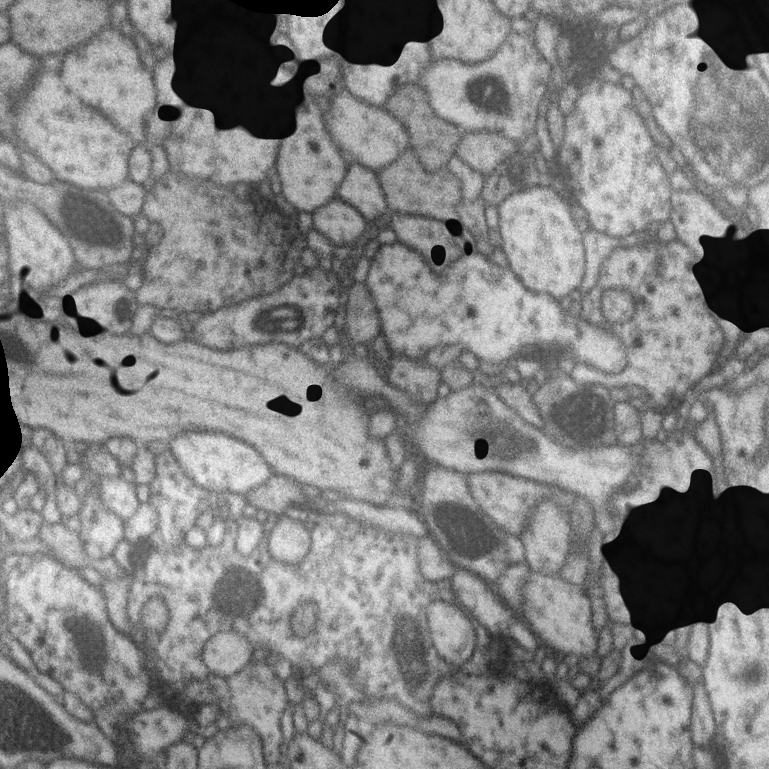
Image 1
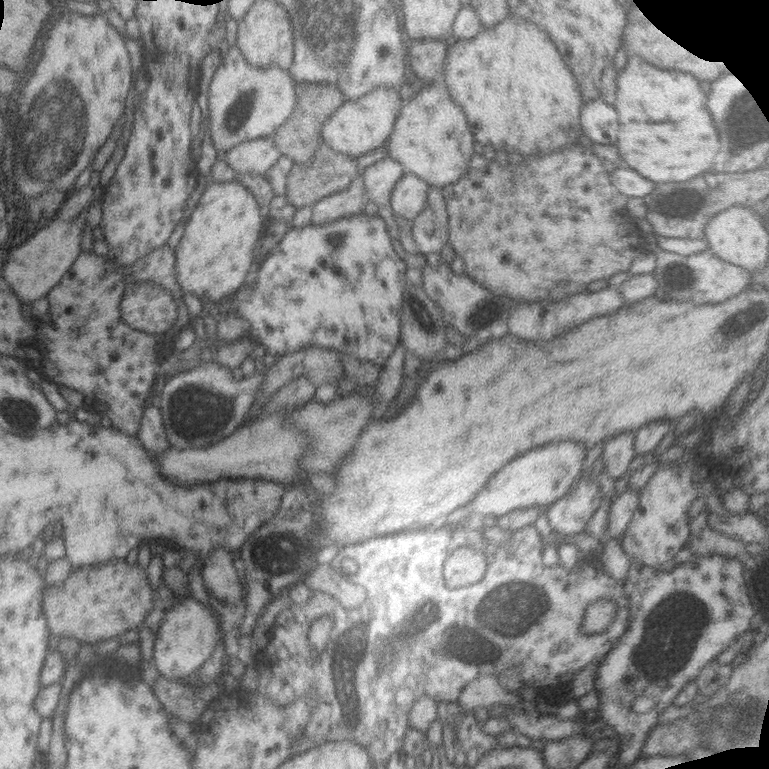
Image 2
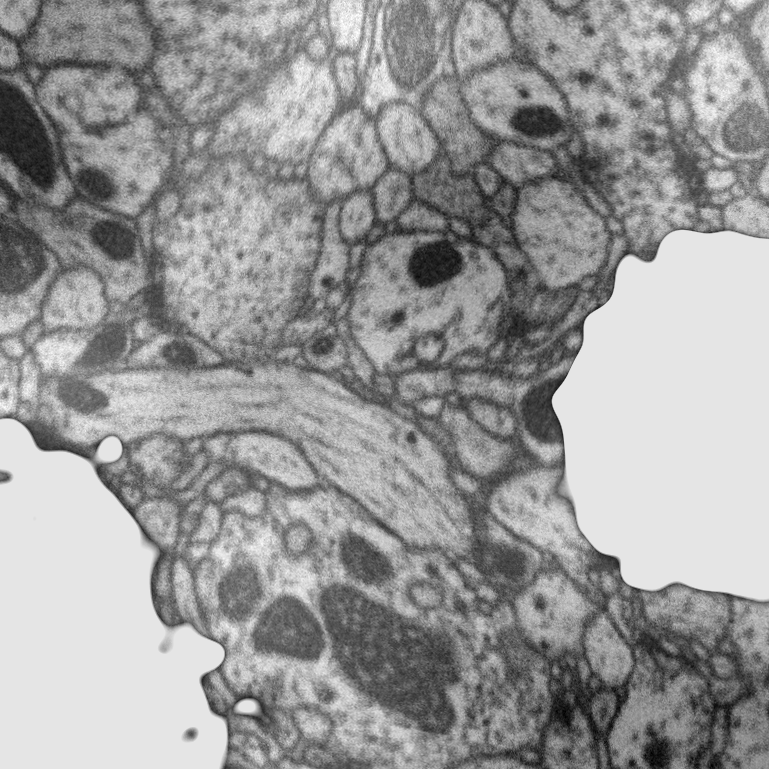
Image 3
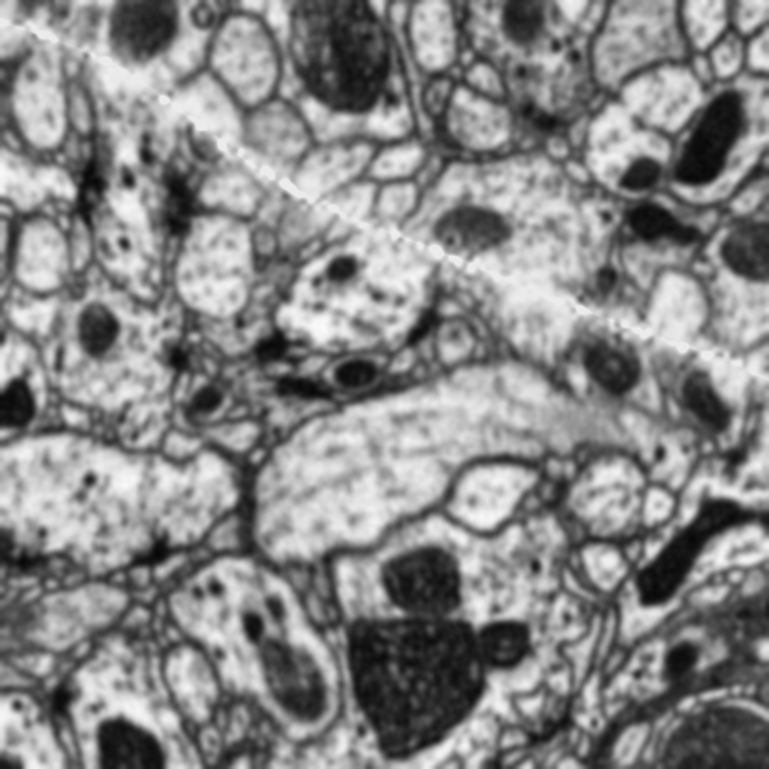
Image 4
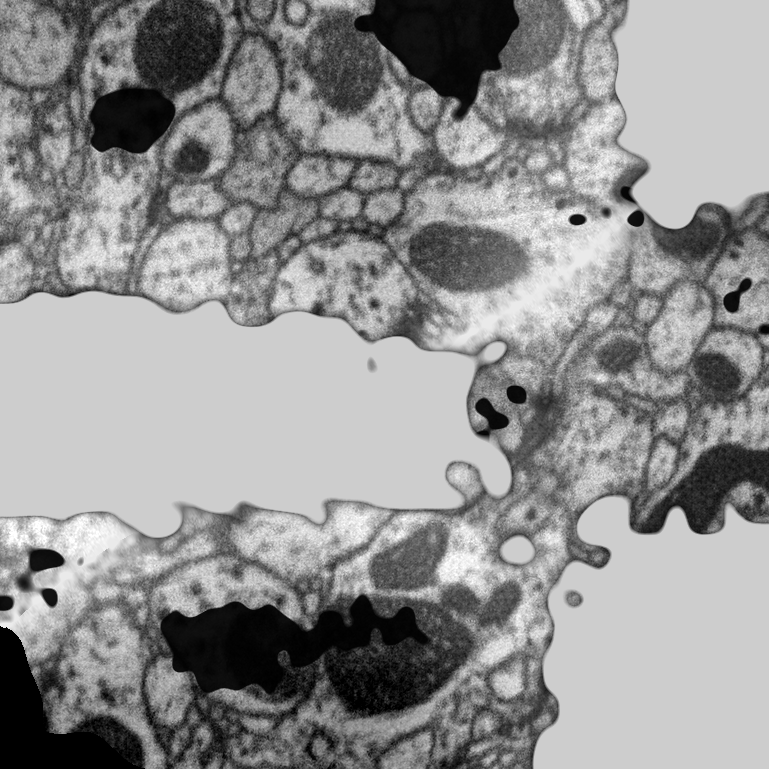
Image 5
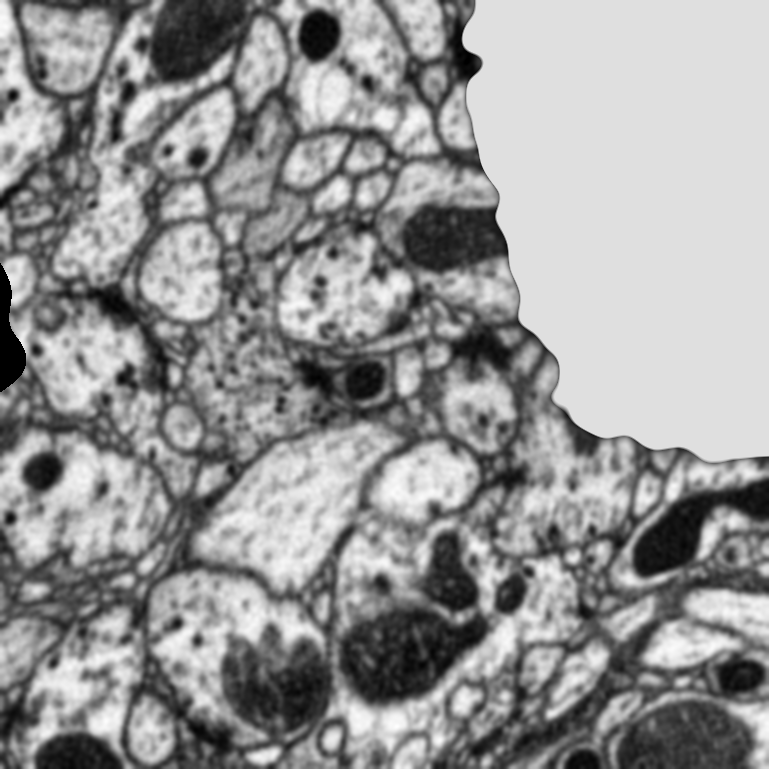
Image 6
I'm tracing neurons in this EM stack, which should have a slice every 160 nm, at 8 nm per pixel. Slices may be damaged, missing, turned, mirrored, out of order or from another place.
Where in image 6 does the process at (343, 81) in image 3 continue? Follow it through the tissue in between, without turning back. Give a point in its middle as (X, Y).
(434, 81)

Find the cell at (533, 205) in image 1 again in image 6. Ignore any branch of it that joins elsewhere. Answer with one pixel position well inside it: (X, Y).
(181, 278)

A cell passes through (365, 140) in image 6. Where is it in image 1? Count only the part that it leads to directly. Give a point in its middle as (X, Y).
(309, 166)

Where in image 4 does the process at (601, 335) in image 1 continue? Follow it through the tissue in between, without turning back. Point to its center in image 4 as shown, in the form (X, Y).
(363, 294)

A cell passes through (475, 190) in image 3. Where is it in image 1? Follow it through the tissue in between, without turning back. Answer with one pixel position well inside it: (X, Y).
(409, 191)

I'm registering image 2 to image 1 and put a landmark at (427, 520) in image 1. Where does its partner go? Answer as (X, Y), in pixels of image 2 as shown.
(335, 538)

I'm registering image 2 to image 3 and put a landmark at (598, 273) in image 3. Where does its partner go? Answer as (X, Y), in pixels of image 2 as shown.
(179, 298)

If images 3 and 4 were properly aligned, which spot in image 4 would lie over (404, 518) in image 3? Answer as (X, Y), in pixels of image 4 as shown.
(363, 506)

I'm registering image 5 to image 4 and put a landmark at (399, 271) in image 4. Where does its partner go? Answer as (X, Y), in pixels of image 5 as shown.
(373, 286)

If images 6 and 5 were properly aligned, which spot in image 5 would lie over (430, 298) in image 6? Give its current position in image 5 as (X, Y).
(438, 312)

